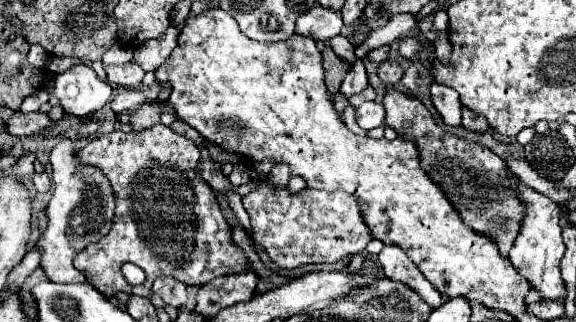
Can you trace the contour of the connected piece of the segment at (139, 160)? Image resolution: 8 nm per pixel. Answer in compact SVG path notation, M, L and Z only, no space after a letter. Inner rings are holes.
M156 123L146 131L112 131L108 135L86 141L84 147L78 151L78 159L82 163L100 167L104 175L112 181L112 191L116 197L116 213L110 233L102 241L88 245L74 257L76 269L80 269L88 277L90 285L94 285L102 295L112 297L116 291L126 291L140 297L150 297L154 279L162 275L200 287L218 275L250 269L250 263L246 261L242 249L236 247L230 239L230 227L222 217L216 193L206 181L202 181L198 173L200 151L188 137L174 133L162 123ZM126 261L138 265L146 273L146 281L142 285L134 287L126 283L120 271L122 263Z

